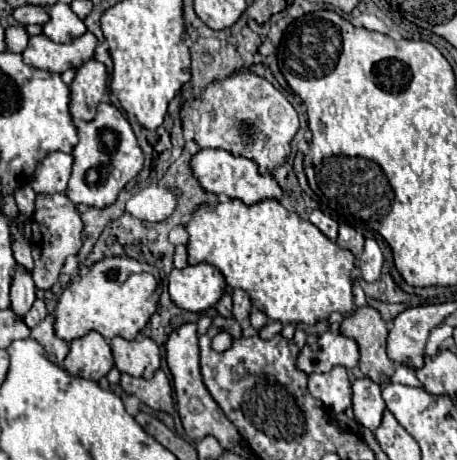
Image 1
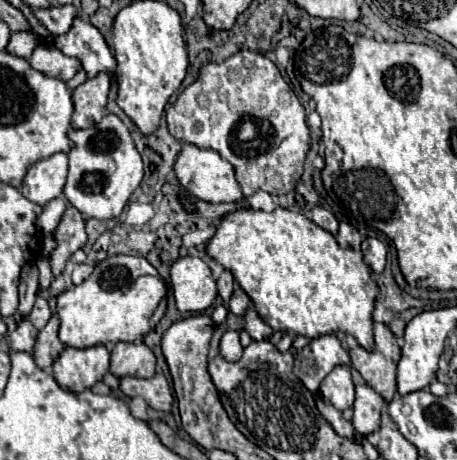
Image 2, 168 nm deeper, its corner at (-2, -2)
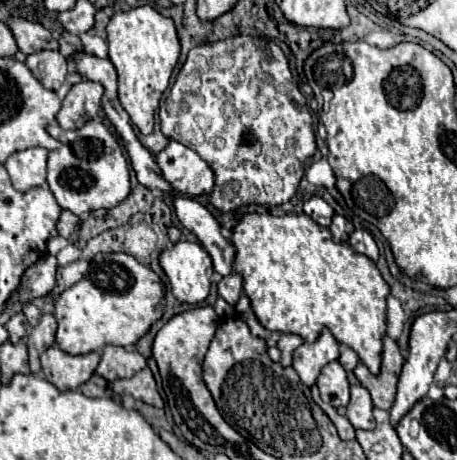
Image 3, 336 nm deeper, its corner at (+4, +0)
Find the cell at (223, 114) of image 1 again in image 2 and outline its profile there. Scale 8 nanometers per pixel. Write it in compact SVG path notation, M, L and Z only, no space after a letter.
M240 50L220 64L204 64L198 78L166 110L166 124L178 142L216 150L230 162L244 198L258 190L276 196L292 192L310 150L304 106L280 76L276 64L252 50Z

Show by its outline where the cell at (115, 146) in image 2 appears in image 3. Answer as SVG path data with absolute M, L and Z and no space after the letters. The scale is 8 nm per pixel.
M102 118L86 122L80 130L62 130L56 122L46 130L52 138L62 142L62 146L48 156L48 184L60 208L82 216L100 208L114 208L126 200L130 194L128 158L124 156L120 142L104 126Z

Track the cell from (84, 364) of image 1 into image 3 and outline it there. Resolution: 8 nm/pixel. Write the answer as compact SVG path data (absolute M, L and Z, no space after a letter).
M52 346L40 356L40 360L42 372L48 382L52 382L58 390L76 390L94 374L100 362L100 354L88 352L72 356L60 350L58 346Z

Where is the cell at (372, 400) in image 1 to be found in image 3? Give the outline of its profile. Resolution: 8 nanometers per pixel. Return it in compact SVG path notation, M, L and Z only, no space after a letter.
M352 386L350 388L350 404L348 404L348 420L354 428L362 428L362 430L374 430L376 422L372 416L372 398L370 392L364 386Z

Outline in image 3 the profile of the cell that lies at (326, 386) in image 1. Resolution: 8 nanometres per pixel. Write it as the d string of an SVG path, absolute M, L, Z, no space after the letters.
M334 360L322 368L316 386L320 390L322 400L332 404L334 408L348 404L348 398L350 398L348 378L346 378L346 370L342 368L342 364L338 360Z

